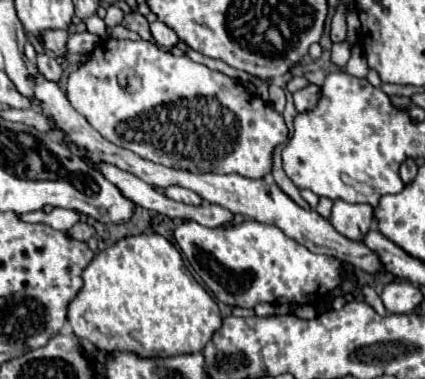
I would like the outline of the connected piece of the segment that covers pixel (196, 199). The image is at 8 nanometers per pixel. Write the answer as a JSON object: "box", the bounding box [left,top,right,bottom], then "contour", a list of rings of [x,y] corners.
{"box":[165,187,203,205],"contour":[[[167,187],[165,195],[173,201],[181,201],[181,203],[187,203],[187,205],[201,205],[203,203],[203,199],[197,193],[189,191],[185,187]]]}

